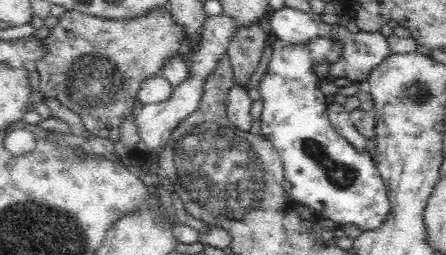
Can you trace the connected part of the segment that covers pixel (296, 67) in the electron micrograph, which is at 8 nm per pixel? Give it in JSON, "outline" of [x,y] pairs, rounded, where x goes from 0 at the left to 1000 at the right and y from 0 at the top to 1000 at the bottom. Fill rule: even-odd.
{"outline":[[[709,153],[684,184],[635,184],[630,161],[612,169],[619,169],[617,196],[608,204],[599,290],[581,329],[583,384],[592,404],[583,478],[590,533],[610,557],[632,624],[632,725],[643,769],[668,820],[682,831],[704,824],[720,863],[747,863],[760,882],[798,878],[818,910],[850,902],[877,839],[872,757],[832,608],[818,588],[796,588],[742,486],[731,376],[715,353],[713,306],[697,278],[697,255],[709,243],[749,247],[758,231],[765,176],[747,153]]]}

